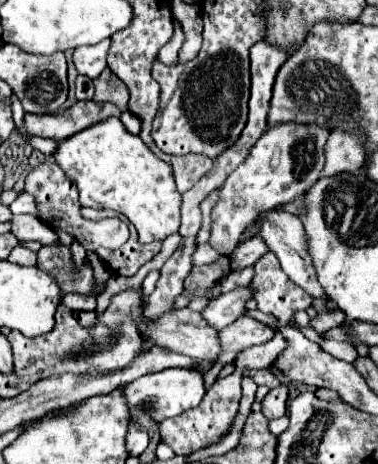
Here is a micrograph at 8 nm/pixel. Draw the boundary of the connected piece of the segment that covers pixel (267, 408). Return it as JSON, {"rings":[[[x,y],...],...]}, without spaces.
{"rings":[[[281,384],[273,390],[269,390],[269,394],[263,398],[263,414],[271,420],[271,418],[281,418],[285,416],[287,410],[287,386]]]}

